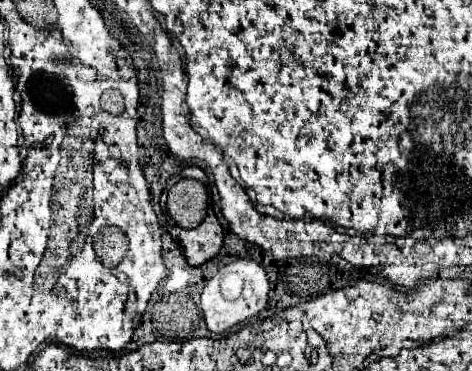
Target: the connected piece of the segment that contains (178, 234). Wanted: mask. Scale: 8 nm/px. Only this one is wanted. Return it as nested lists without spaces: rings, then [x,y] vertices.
[[[208,212],[208,216],[204,218],[204,222],[194,228],[194,230],[184,230],[180,226],[172,226],[170,234],[174,238],[174,242],[182,248],[188,264],[192,266],[200,266],[206,260],[214,258],[218,254],[218,250],[222,248],[222,226],[216,218],[216,214]]]

